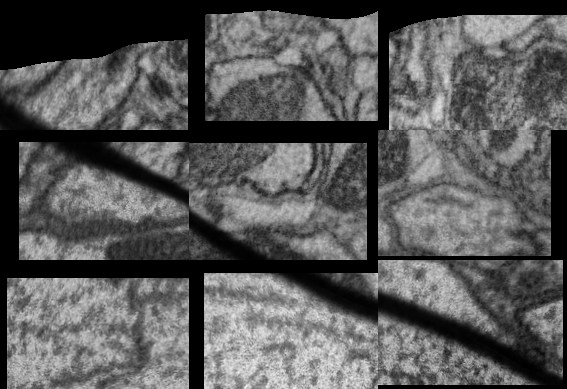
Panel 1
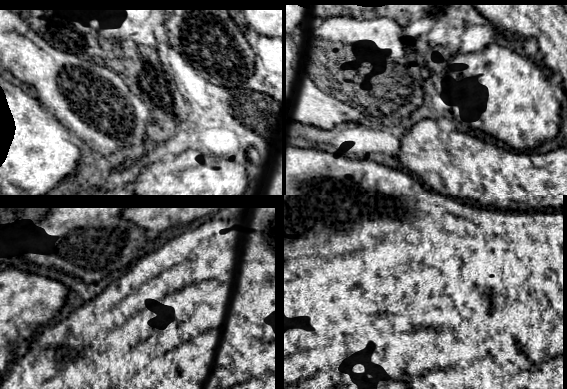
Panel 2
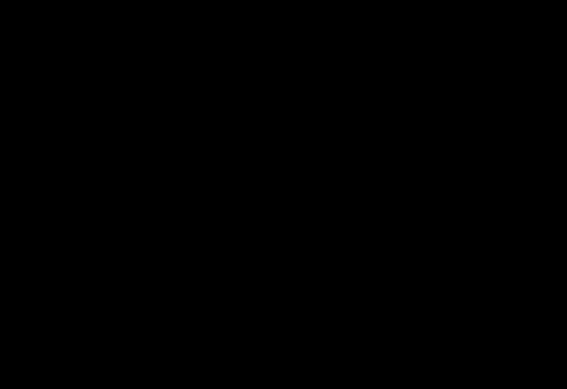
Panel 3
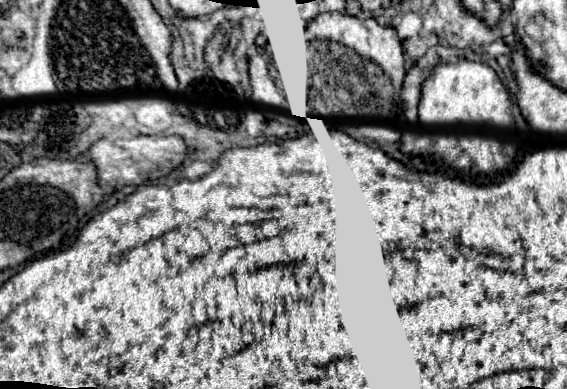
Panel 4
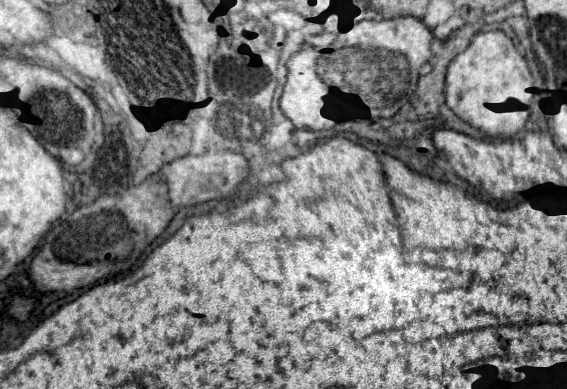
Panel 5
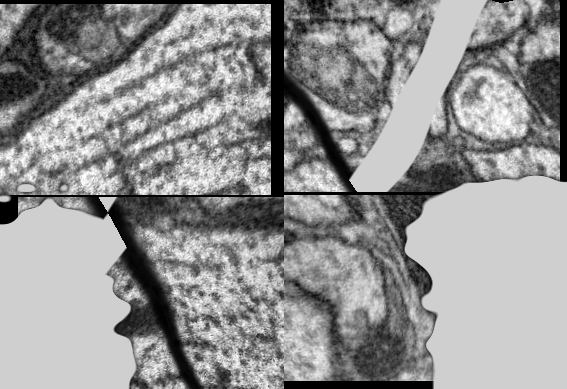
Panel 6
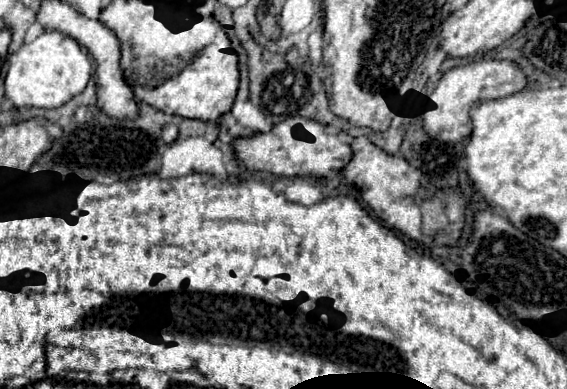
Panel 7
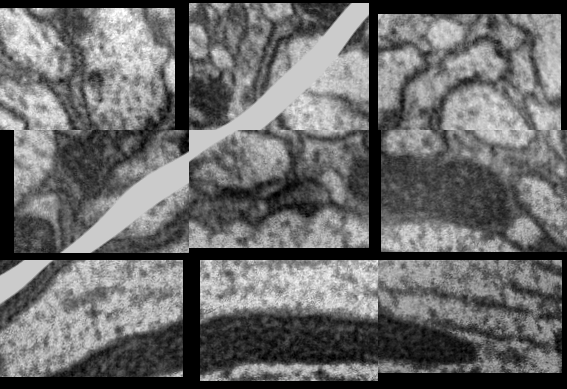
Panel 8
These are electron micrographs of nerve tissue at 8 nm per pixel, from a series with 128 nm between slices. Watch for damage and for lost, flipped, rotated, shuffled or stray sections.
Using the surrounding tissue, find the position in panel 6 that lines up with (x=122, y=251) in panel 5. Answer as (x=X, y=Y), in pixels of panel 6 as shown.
(x=100, y=41)

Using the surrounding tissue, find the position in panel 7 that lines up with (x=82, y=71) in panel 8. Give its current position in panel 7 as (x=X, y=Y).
(x=408, y=61)

